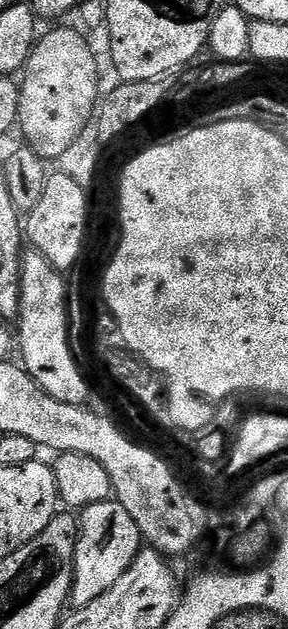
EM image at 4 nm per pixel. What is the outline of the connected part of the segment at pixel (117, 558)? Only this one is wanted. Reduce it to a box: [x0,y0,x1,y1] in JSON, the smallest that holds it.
[69,499,143,608]

